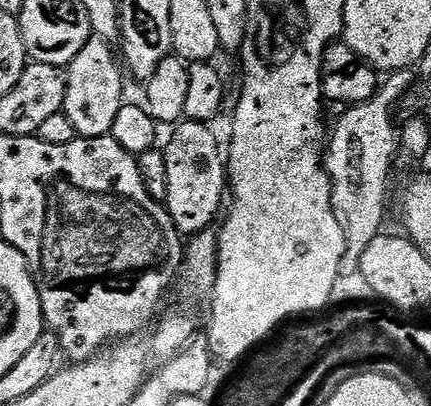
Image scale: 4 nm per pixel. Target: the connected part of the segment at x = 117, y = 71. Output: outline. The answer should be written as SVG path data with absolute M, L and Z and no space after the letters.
M92 38L75 53L65 71L65 105L63 113L71 125L75 125L78 136L83 139L98 139L110 134L115 117L126 102L125 79L122 64L114 44L105 39Z

